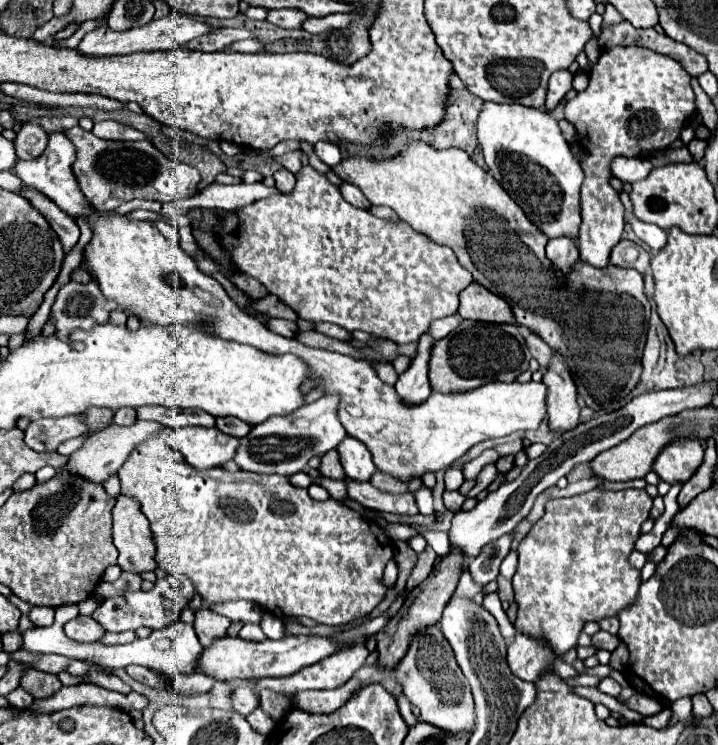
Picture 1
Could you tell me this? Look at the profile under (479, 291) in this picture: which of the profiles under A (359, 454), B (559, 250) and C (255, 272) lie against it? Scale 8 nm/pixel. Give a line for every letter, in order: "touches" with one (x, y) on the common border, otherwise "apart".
A: apart
B: apart
C: touches (459, 297)

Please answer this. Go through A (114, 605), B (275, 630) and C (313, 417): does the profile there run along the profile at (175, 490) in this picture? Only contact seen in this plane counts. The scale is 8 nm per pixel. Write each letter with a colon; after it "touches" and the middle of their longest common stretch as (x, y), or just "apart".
A: touches (185, 577)
B: touches (276, 616)
C: touches (262, 474)

